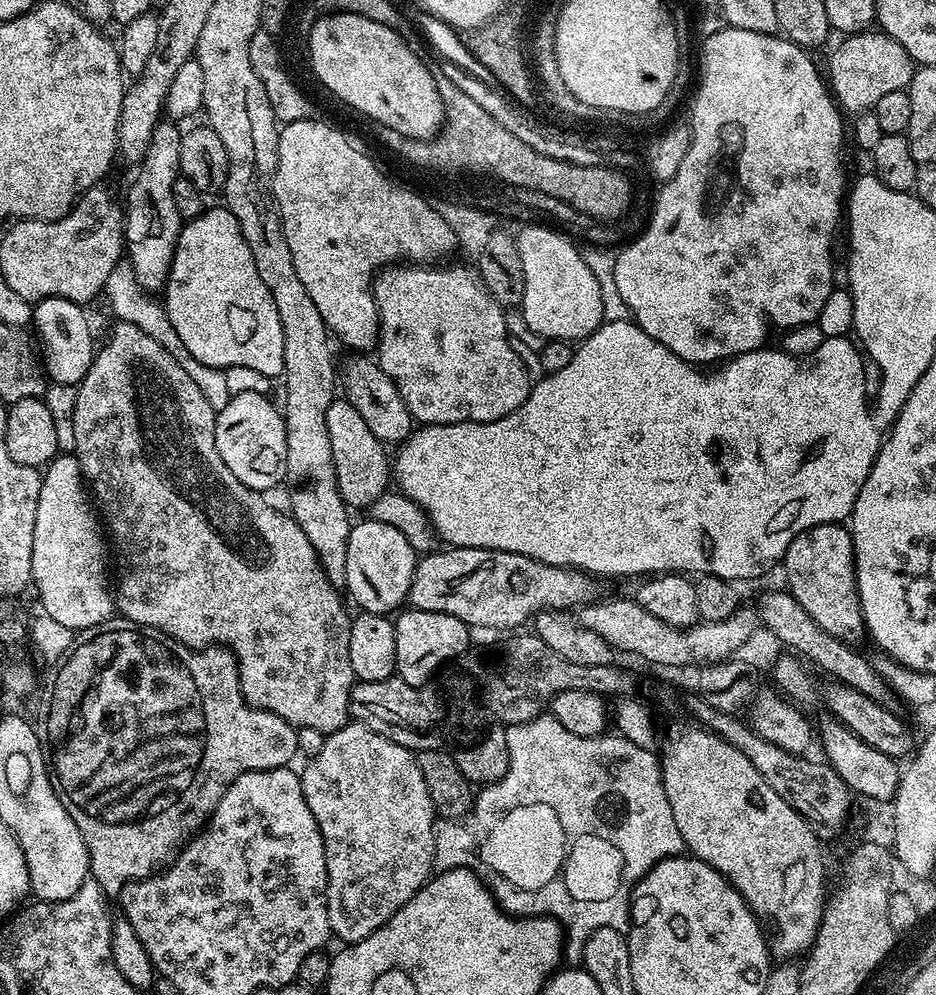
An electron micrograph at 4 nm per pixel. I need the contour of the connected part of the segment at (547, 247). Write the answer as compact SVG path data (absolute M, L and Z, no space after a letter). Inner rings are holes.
M529 224L519 229L520 233L515 233L516 249L522 262L522 278L524 279L524 302L522 311L524 311L524 324L536 336L544 336L545 341L549 340L567 340L569 342L579 342L586 339L590 334L594 334L600 329L600 325L605 323L604 311L602 310L602 294L598 294L598 282L594 274L590 274L590 266L586 266L583 251L563 232L555 228L545 228L543 224Z

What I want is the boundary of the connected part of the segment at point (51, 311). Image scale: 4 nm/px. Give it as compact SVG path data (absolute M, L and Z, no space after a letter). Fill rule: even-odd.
M46 298L35 301L31 327L36 328L35 339L42 353L42 367L51 383L53 380L56 384L79 385L81 378L90 370L94 344L92 348L92 328L88 325L88 316L84 312L87 311L81 305L66 298Z

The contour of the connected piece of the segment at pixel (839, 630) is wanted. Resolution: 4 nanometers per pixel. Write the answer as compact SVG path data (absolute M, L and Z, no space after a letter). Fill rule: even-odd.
M843 523L819 524L808 528L786 550L782 569L788 575L787 591L792 593L802 610L842 642L853 646L865 639L864 615L856 589L856 559L852 549L851 531Z

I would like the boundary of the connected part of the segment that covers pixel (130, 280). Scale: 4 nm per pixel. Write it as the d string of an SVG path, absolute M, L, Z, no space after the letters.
M122 258L115 264L110 276L107 278L107 282L104 284L104 294L105 297L108 296L110 310L116 316L114 318L117 321L126 321L130 322L131 325L138 326L140 330L150 335L154 342L158 342L160 346L183 365L186 374L193 379L195 386L205 395L211 409L220 412L227 406L231 396L227 389L223 369L206 367L204 363L193 360L189 351L186 350L186 346L183 345L182 338L175 333L174 326L171 325L170 318L166 314L163 305L141 286L137 275L134 273L134 266L128 259Z

